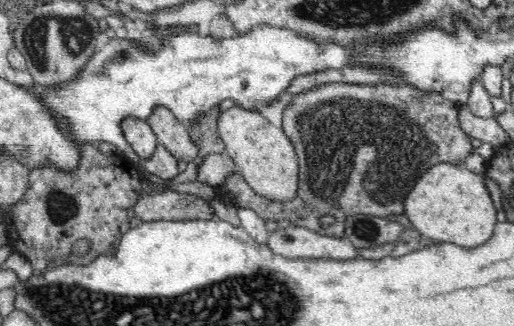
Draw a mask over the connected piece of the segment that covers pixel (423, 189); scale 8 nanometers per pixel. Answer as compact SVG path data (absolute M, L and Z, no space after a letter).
M436 164L432 166L422 180L416 184L416 188L412 190L410 196L404 198L404 214L412 220L412 226L428 238L430 244L456 244L456 246L466 246L466 248L474 248L474 246L482 246L484 242L488 242L494 234L494 224L498 224L498 210L492 204L490 192L486 188L484 176L476 176L472 172L466 170L466 166L458 166L458 164Z

